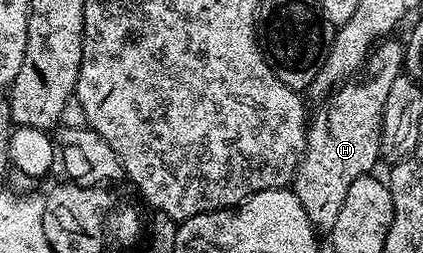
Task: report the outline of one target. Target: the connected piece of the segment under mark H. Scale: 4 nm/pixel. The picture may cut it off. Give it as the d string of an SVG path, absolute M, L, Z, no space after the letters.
M390 36L385 40L378 43L373 50L370 51L366 62L363 64L362 69L355 72L353 76L346 79L341 86L337 87L329 95L328 101L318 110L318 115L311 117L308 122L308 129L306 132L306 141L304 143L304 153L301 162L298 163L298 170L294 173L294 181L292 189L294 195L300 200L300 204L304 204L304 212L308 212L308 220L312 220L315 230L319 232L328 232L336 224L336 216L340 216L340 208L344 204L345 198L348 196L348 188L352 188L352 180L360 180L360 176L371 173L375 168L374 165L380 162L380 155L378 149L380 148L380 132L382 131L382 109L388 100L388 92L392 88L392 80L396 80L404 70L404 46L401 41L397 42L397 37Z

